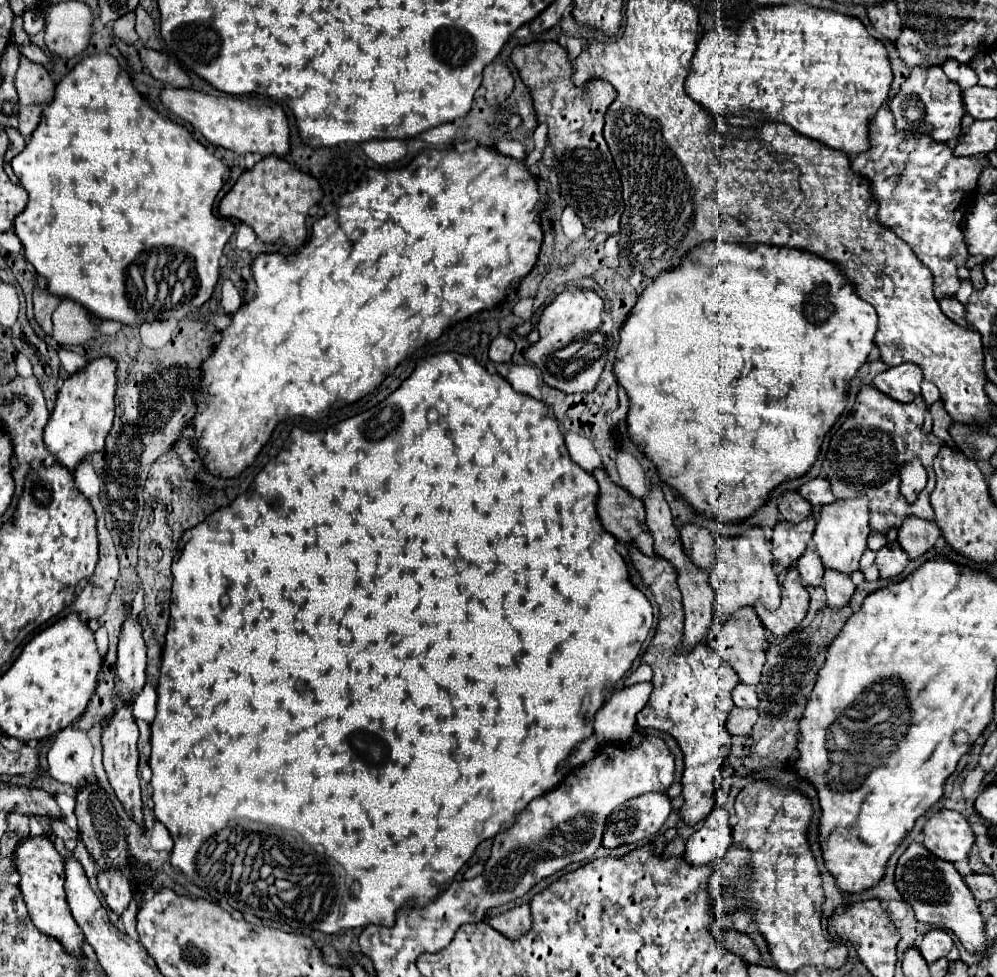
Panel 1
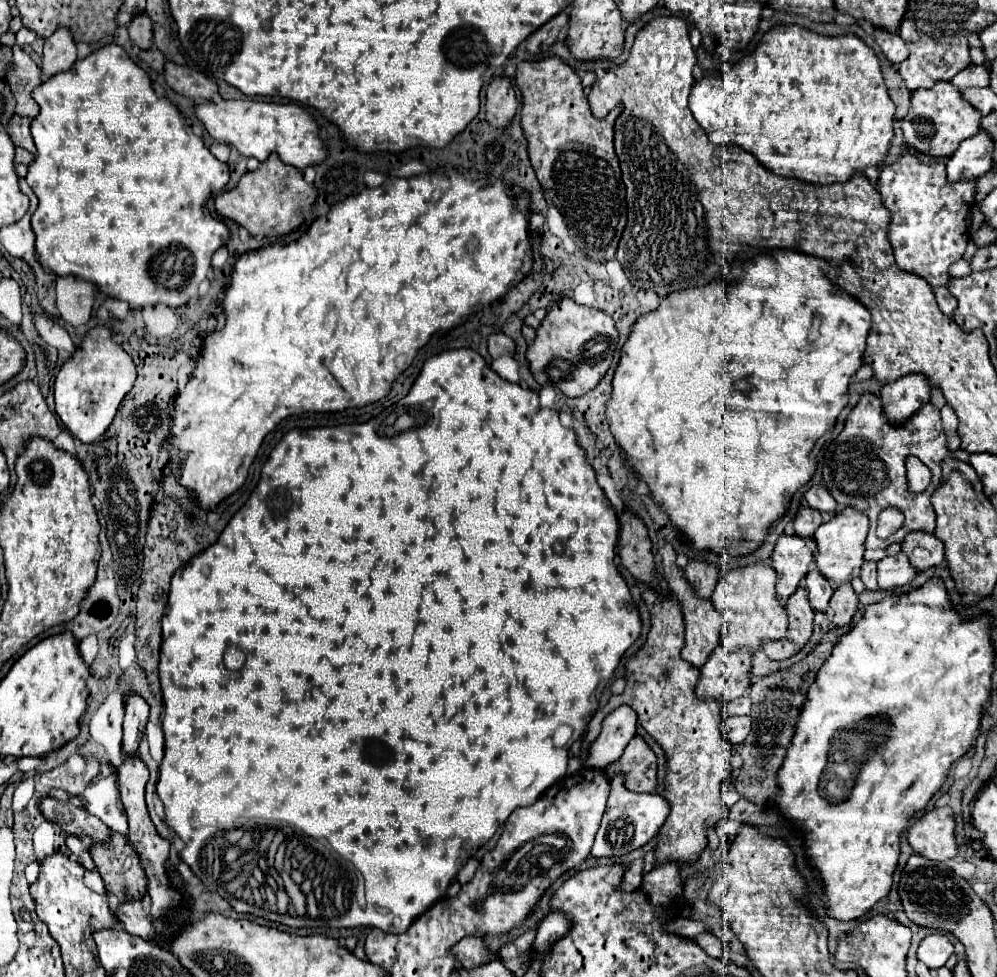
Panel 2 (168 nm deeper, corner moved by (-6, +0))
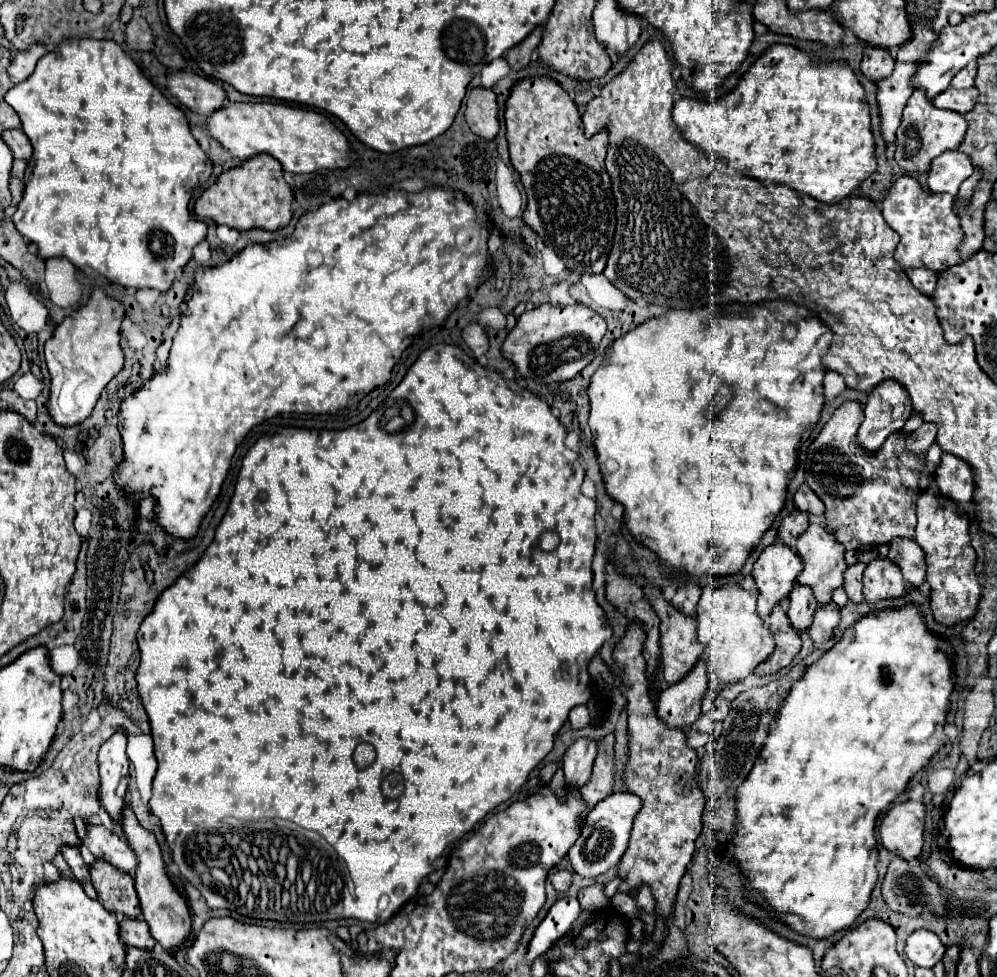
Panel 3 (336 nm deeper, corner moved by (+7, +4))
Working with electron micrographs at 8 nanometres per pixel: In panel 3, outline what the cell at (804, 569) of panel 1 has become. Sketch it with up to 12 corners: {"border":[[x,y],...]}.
{"border":[[798,584],[786,614],[792,628],[806,632],[818,610],[812,590]]}

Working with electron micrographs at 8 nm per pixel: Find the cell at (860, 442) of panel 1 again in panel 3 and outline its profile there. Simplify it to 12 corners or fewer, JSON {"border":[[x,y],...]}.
{"border":[[844,402],[806,454],[806,484],[846,550],[914,538],[926,462],[894,432],[856,442]]}

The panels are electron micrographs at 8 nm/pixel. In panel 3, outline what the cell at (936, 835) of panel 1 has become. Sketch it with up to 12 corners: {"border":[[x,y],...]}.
{"border":[[924,804],[890,806],[882,846],[908,862],[924,844]]}

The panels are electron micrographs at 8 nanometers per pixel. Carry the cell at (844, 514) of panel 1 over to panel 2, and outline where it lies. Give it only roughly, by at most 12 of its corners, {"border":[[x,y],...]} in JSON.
{"border":[[851,506],[817,528],[815,562],[837,584],[859,576],[869,518]]}

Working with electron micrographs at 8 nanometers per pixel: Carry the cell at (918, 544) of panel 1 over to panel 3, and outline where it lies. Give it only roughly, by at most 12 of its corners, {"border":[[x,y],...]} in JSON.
{"border":[[892,540],[888,560],[910,586],[926,578],[926,560],[914,540]]}

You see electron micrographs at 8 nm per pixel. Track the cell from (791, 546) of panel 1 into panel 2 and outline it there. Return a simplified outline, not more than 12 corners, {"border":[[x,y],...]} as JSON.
{"border":[[779,536],[771,554],[783,606],[809,572],[813,538]]}

